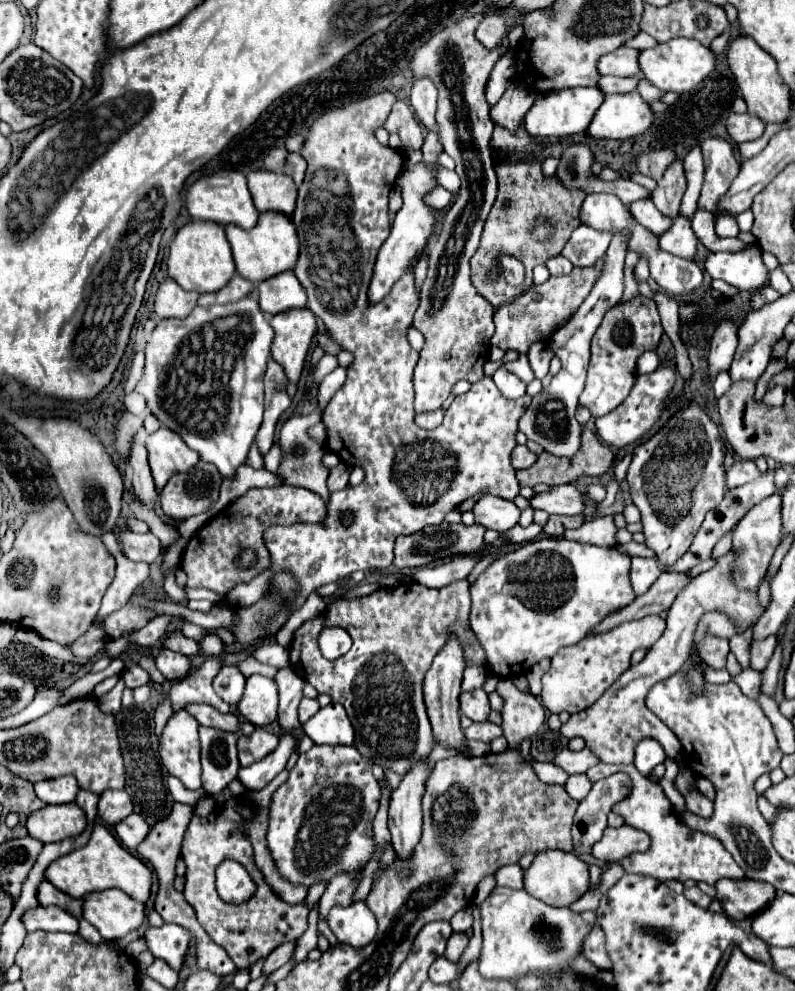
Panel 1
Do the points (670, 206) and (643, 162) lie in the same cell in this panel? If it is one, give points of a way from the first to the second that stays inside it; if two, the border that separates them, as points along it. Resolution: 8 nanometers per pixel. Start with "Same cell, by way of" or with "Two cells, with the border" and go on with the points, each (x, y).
Two cells, with the border (658, 182), (660, 182), (661, 178), (664, 176), (664, 171), (666, 171), (666, 169), (668, 169), (668, 167), (672, 163), (674, 163), (675, 160)

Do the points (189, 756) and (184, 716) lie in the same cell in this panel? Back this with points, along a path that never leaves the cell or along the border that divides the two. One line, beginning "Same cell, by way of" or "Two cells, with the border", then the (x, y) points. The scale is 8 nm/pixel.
Same cell, by way of (192, 754)

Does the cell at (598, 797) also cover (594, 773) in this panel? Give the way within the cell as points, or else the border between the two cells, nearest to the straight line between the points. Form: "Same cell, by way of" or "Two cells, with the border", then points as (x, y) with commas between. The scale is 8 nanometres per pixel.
Two cells, with the border (593, 784), (619, 772), (630, 776), (632, 780), (631, 793), (623, 801), (616, 803), (612, 807), (612, 812)

